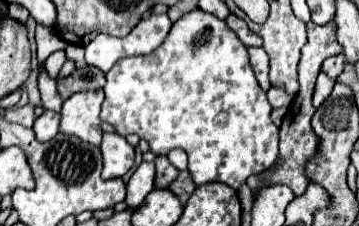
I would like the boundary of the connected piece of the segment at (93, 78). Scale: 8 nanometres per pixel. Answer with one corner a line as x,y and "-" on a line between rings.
96,66
78,68
66,78
56,78
56,86
58,86
58,92
62,94
62,100
70,98
74,92
100,90
104,88
104,82
106,82
106,74
102,70
96,70

